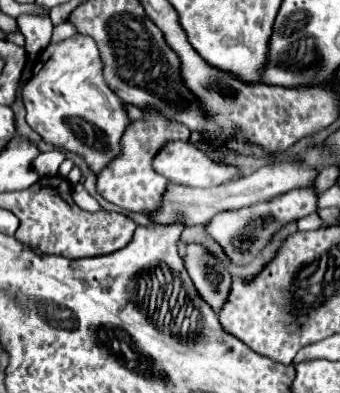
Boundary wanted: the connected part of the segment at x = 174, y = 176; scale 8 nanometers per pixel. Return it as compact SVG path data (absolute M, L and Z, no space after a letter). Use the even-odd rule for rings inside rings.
M166 142L160 154L152 158L152 168L170 182L192 188L212 188L238 174L232 166L214 162L190 142Z

